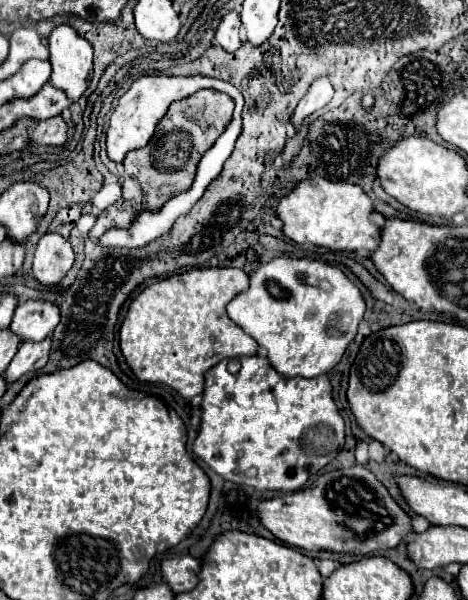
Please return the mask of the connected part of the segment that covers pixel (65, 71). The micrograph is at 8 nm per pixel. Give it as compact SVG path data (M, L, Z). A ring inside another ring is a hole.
M67 24L57 26L47 42L49 42L49 52L51 52L49 60L51 60L51 66L53 66L51 84L55 88L63 90L71 102L77 102L83 96L83 92L87 90L87 78L93 72L93 48L85 38L81 38Z

